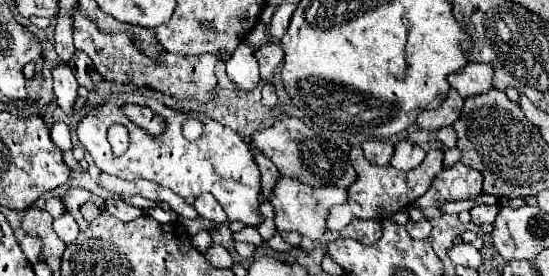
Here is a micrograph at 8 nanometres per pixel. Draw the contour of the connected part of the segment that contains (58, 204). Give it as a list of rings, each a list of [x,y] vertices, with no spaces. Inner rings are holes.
[[[48,198],[44,202],[44,210],[52,216],[52,218],[58,218],[62,212],[64,212],[64,204],[60,198]]]

